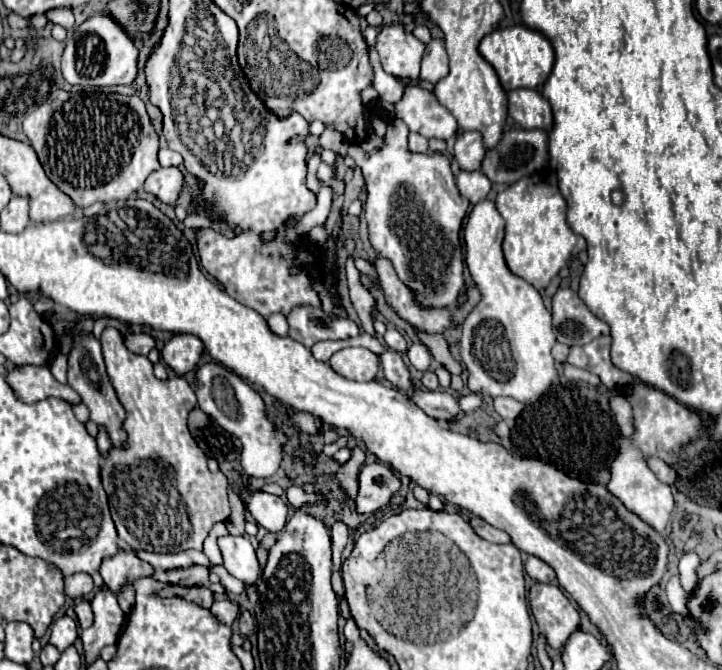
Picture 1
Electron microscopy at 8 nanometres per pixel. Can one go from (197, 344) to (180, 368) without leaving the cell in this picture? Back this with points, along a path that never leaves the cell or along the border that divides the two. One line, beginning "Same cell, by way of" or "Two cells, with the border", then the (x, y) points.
Same cell, by way of (183, 354), (179, 361)

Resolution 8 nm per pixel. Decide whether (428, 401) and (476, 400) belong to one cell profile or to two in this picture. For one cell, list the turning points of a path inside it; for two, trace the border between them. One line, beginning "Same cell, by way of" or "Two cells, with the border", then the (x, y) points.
Two cells, with the border (457, 422), (456, 418), (458, 418), (458, 416), (460, 416), (461, 413), (459, 402), (460, 394)

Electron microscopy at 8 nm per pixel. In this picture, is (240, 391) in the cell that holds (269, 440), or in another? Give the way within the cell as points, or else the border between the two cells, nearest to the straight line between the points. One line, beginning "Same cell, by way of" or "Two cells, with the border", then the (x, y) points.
Same cell, by way of (258, 434)

